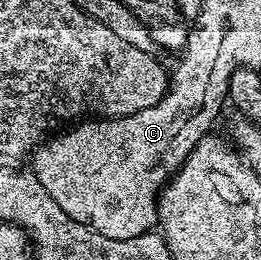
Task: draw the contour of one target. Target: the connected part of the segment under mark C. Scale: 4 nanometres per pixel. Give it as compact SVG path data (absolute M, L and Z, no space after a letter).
M186 47L183 58L185 61L178 66L177 73L172 73L167 95L157 105L127 117L86 118L36 145L31 156L32 175L59 204L63 214L75 218L75 222L83 222L83 226L104 234L106 238L116 240L139 238L139 234L147 234L158 227L159 193L180 170L197 144L214 131L212 128L217 116L213 112L220 110L221 103L226 103L229 79L237 69L229 62L231 52L192 52Z

